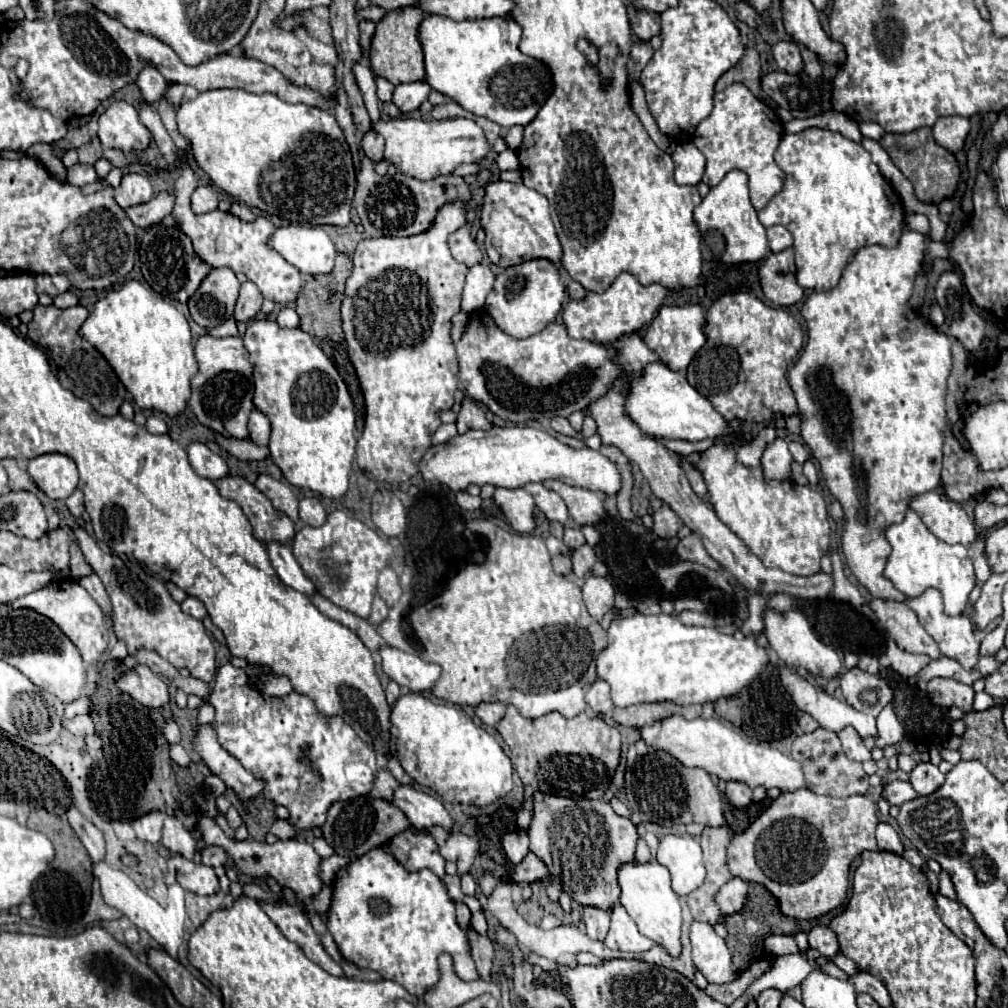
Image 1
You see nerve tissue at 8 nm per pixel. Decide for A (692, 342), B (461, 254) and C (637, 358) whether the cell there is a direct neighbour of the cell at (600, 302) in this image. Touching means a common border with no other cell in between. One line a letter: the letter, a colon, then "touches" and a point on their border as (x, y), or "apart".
A: touches (653, 318)
B: apart
C: touches (624, 335)

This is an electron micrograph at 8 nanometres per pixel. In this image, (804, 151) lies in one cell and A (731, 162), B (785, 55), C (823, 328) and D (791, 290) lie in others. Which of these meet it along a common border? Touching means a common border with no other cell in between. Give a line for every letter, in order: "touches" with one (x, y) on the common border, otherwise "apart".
A: touches (781, 169)
B: apart
C: touches (853, 256)
D: touches (796, 270)

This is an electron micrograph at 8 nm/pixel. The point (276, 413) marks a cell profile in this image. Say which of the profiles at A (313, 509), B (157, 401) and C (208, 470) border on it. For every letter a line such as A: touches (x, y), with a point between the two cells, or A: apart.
A: touches (318, 495)
B: apart
C: apart

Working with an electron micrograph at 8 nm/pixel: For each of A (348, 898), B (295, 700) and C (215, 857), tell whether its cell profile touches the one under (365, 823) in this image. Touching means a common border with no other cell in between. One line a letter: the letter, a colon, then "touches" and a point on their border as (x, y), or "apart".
A: touches (368, 852)
B: touches (340, 801)
C: apart

